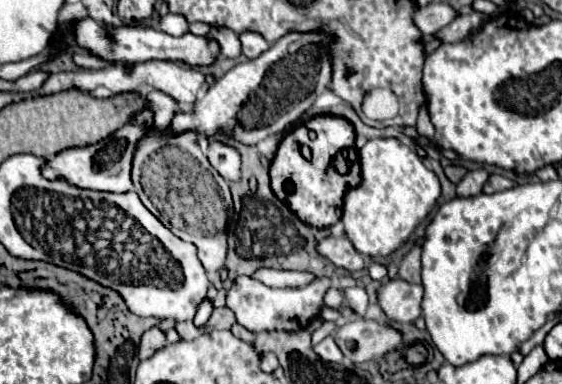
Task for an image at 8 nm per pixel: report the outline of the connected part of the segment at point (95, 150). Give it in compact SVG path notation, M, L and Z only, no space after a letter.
M127 123L119 131L115 131L111 137L85 145L85 147L73 147L73 149L63 149L55 157L47 159L45 165L41 167L41 175L49 181L55 179L65 179L69 185L81 187L81 189L93 189L93 191L111 191L111 193L127 193L133 191L131 183L131 165L133 165L133 153L137 149L137 141L145 137L153 129L153 123Z

